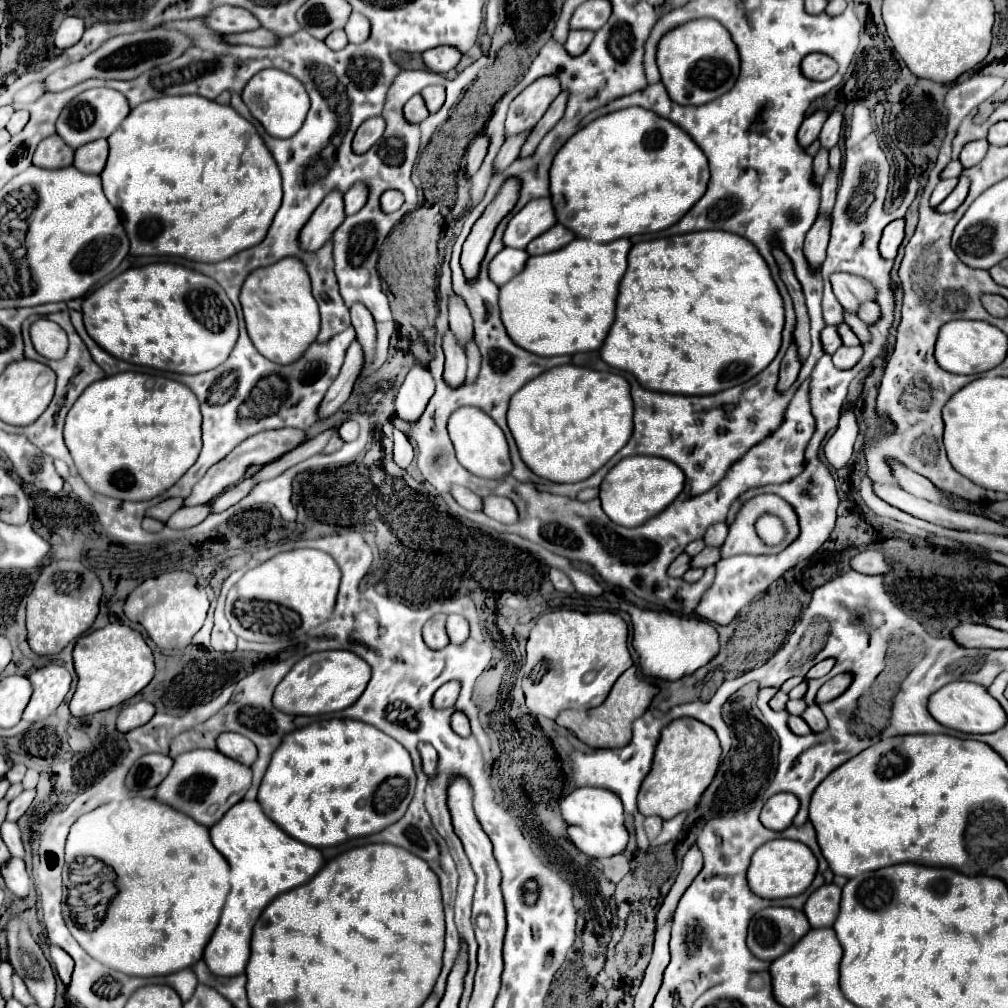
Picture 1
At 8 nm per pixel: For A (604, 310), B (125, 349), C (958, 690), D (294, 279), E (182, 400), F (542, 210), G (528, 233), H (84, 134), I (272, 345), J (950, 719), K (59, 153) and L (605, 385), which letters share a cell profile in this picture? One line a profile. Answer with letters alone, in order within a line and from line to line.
A
B
C J
D I
E
F G
H
K
L

